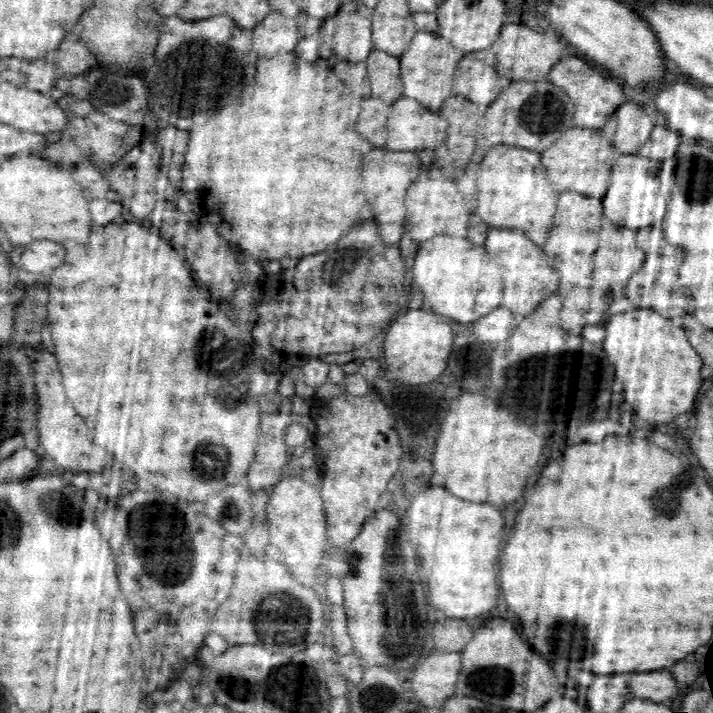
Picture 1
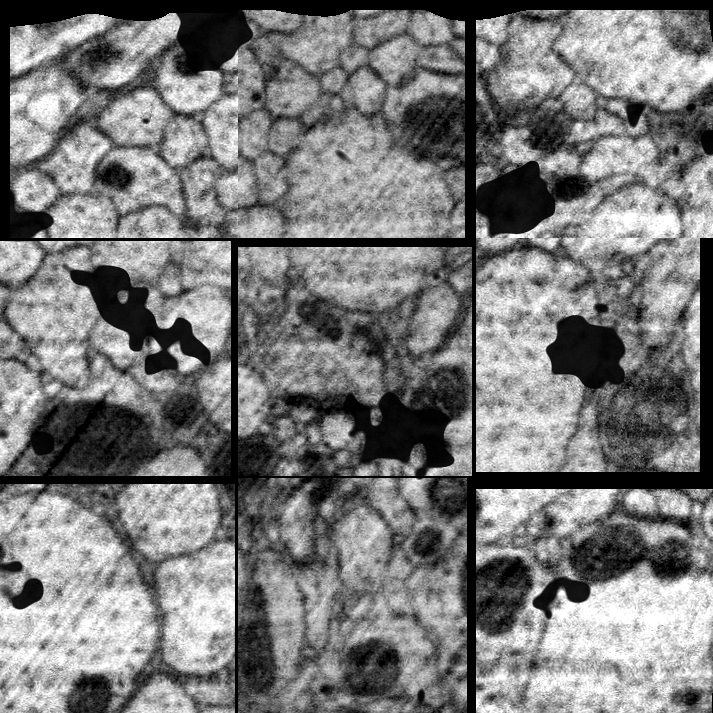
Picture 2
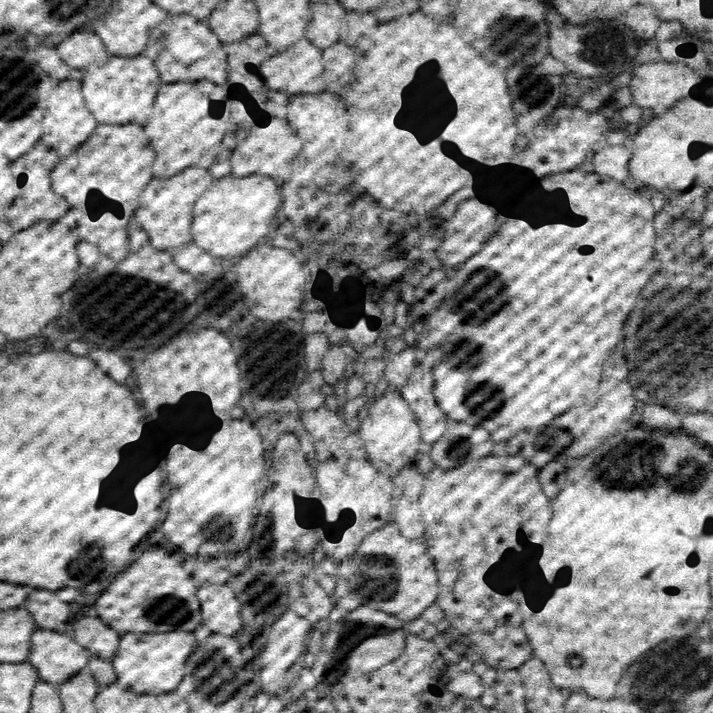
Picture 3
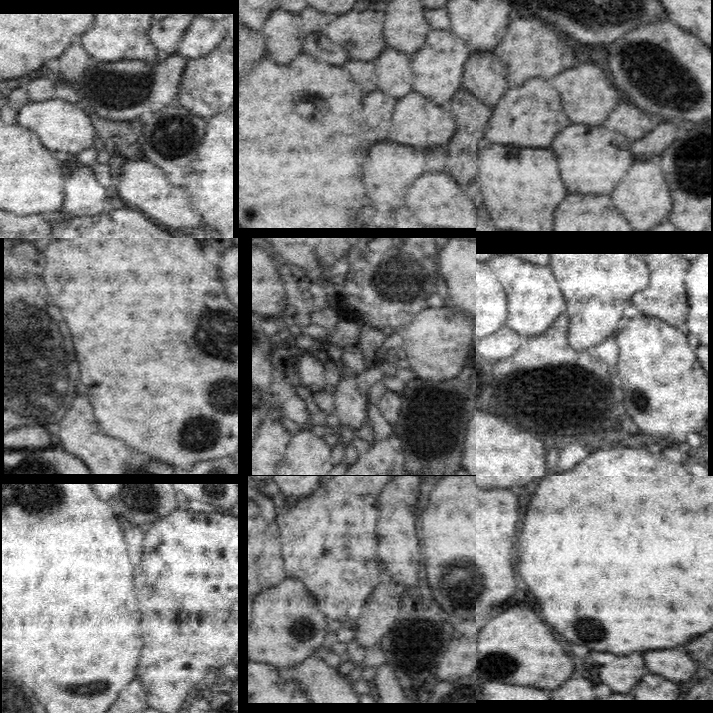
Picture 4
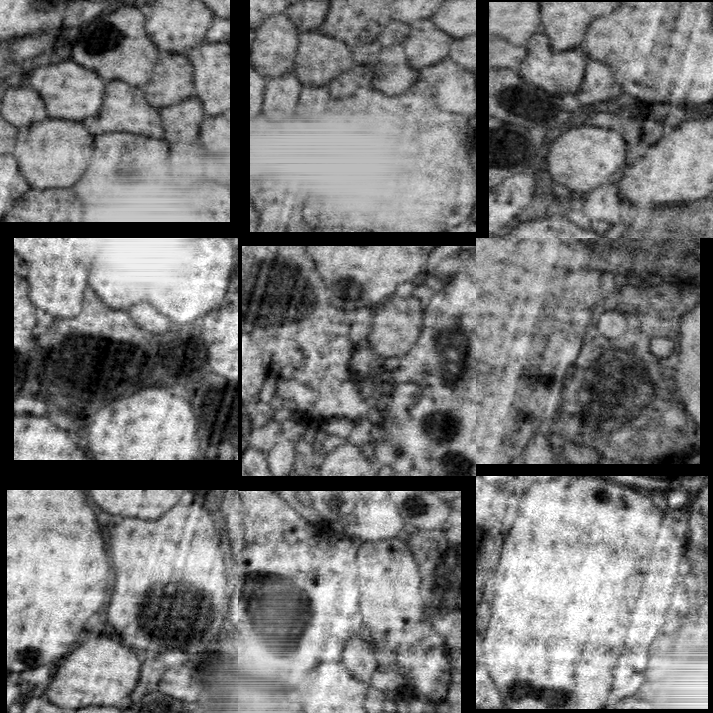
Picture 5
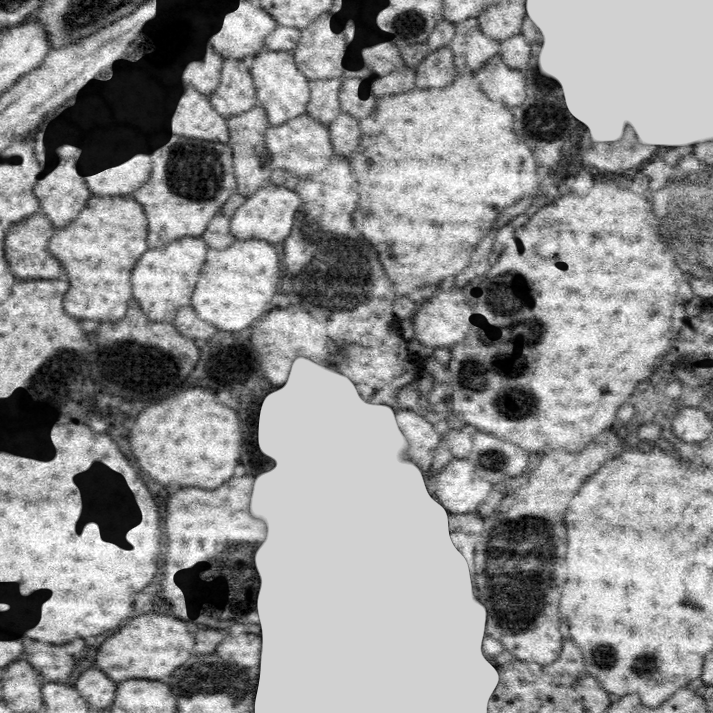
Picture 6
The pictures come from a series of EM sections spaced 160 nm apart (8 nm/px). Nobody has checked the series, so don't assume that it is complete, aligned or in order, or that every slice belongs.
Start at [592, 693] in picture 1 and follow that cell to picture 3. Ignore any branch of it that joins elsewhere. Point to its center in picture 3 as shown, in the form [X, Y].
[44, 605]

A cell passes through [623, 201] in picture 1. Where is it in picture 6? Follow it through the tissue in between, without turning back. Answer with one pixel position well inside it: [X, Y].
[63, 194]

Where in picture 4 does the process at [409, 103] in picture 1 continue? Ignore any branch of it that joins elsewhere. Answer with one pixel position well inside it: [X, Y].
[418, 123]

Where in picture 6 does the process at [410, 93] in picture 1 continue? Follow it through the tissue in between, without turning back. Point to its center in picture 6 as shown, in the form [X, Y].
[283, 91]

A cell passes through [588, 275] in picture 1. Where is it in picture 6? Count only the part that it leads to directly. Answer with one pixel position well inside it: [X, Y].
[99, 251]

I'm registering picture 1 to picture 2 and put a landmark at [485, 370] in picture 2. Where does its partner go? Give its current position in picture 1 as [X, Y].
[162, 334]

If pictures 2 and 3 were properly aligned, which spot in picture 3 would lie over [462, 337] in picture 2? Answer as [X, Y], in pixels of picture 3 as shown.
[504, 247]

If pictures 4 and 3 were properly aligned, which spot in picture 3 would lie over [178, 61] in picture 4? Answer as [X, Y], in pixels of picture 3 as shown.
[536, 8]

